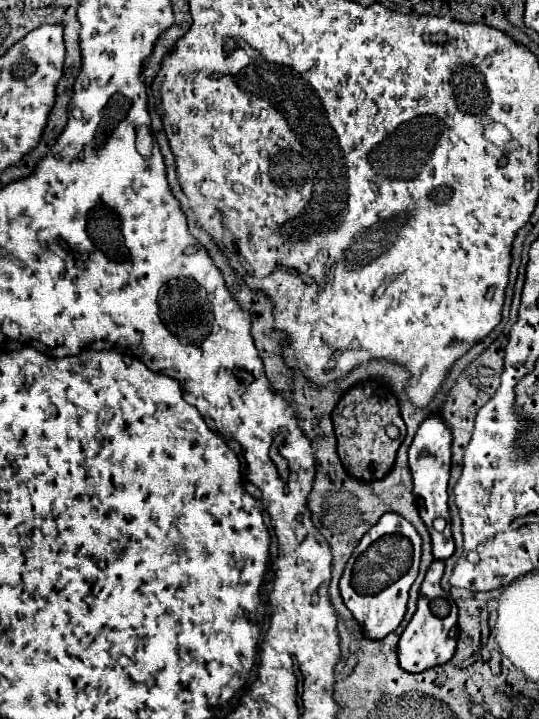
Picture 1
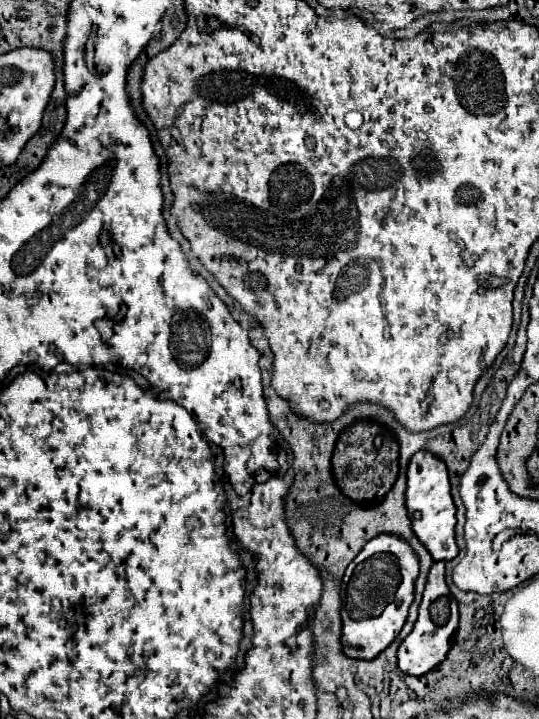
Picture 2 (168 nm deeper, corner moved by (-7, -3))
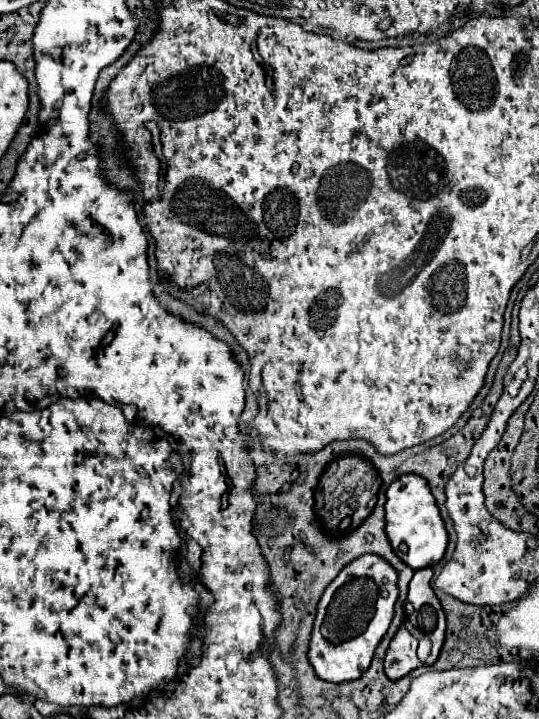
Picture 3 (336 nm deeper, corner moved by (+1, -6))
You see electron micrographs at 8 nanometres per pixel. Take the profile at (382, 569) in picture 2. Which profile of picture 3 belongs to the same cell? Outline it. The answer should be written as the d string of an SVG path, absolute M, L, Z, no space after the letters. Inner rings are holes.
M363 554L337 574L319 600L311 634L309 660L319 678L347 682L359 678L369 668L371 658L393 620L397 596L397 570L383 556Z

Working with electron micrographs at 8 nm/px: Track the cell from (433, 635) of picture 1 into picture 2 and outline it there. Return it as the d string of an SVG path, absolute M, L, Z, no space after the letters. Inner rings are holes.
M433 563L427 575L427 585L423 591L423 601L419 605L419 617L415 621L413 631L403 639L397 651L399 669L407 675L425 675L433 667L437 667L447 651L451 649L451 641L459 623L457 603L445 585L445 563ZM447 617L447 619L445 619Z

